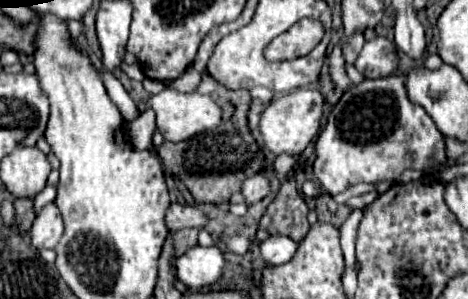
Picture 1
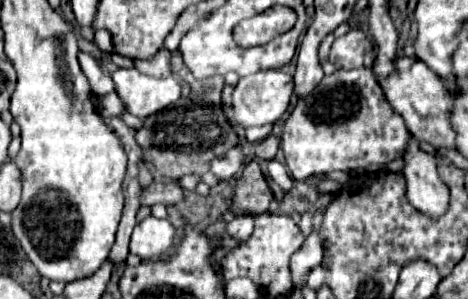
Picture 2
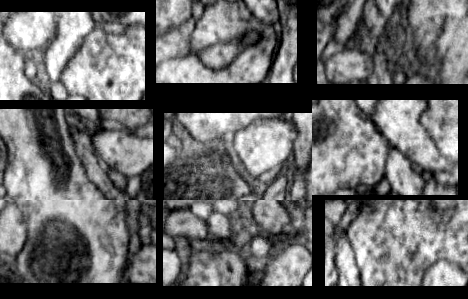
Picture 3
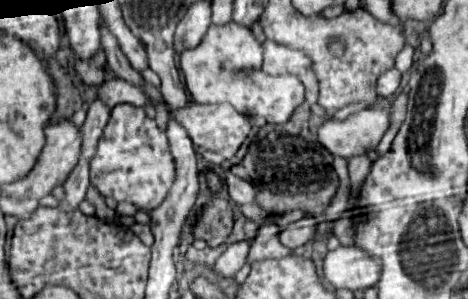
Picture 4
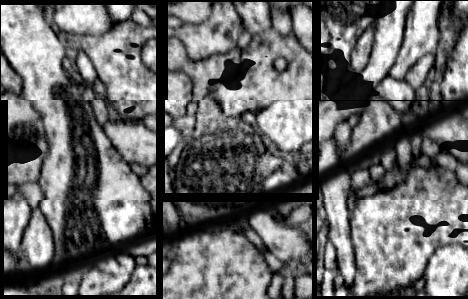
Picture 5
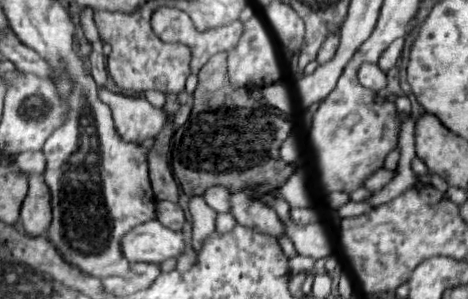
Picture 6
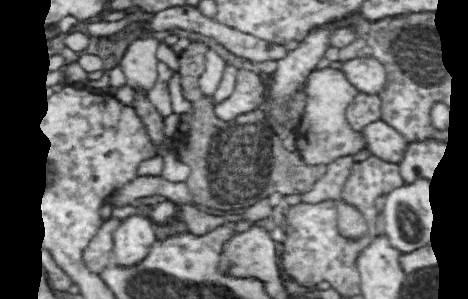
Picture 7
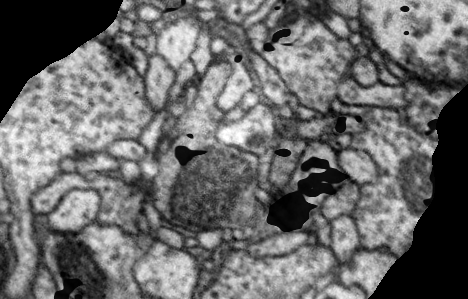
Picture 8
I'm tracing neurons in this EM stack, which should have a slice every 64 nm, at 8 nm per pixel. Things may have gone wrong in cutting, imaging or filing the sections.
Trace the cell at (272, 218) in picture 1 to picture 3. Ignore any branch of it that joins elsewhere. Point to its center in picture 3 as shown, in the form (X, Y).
(271, 215)

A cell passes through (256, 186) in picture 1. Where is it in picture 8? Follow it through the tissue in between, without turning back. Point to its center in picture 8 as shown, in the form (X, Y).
(255, 132)

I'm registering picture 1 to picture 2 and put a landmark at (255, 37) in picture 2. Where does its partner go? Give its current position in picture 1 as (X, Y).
(285, 54)

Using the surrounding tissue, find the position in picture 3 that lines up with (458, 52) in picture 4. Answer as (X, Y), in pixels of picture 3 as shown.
(3, 84)

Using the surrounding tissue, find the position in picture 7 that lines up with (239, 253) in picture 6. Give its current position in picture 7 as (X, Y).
(123, 151)

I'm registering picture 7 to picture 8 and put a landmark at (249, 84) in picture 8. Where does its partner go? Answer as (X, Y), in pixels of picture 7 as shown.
(222, 53)

